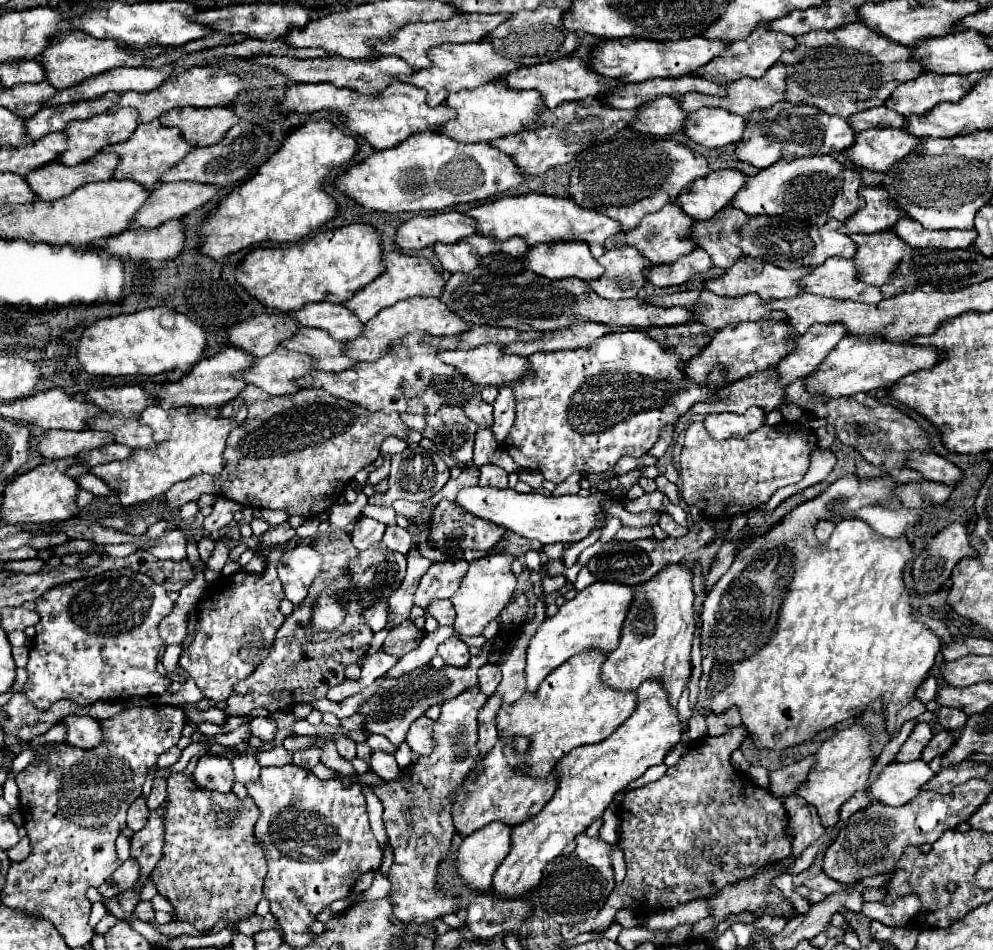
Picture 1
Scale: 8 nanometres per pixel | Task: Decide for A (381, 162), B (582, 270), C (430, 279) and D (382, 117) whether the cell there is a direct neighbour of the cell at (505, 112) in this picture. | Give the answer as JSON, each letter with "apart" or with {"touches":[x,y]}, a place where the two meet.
{"A":{"touches":[462,141]},"B":"apart","C":"apart","D":{"touches":[450,119]}}

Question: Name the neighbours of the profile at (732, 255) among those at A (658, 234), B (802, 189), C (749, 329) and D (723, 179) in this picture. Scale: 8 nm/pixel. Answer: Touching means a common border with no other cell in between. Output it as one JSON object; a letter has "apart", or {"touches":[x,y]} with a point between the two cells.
{"A":{"touches":[689,229]},"B":{"touches":[739,209]},"C":"apart","D":{"touches":[713,216]}}

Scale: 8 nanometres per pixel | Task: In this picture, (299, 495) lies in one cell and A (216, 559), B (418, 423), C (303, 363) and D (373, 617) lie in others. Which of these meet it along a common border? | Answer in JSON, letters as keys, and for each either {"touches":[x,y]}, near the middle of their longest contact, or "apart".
{"A":"apart","B":{"touches":[402,421]},"C":{"touches":[270,393]},"D":"apart"}

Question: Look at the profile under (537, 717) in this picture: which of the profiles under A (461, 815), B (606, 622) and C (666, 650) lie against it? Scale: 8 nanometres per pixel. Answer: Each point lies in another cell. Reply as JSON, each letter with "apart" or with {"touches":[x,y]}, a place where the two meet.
{"A":{"touches":[519,770]},"B":{"touches":[566,661]},"C":{"touches":[607,684]}}

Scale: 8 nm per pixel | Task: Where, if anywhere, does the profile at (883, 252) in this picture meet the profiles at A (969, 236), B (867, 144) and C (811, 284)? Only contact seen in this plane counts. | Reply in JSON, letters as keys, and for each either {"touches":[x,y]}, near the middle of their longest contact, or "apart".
{"A":{"touches":[901,238]},"B":"apart","C":{"touches":[860,279]}}

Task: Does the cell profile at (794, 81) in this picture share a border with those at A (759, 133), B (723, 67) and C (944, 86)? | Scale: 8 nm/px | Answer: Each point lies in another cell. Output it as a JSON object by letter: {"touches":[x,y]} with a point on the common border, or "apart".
{"A":{"touches":[815,107]},"B":{"touches":[789,50]},"C":{"touches":[899,84]}}

